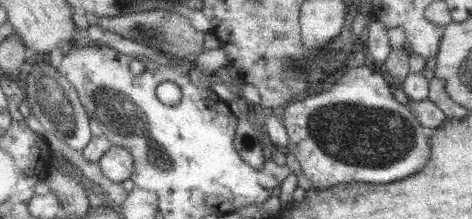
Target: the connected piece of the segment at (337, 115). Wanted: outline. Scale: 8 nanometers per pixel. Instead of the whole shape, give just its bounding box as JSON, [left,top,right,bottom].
[281,61,429,189]

